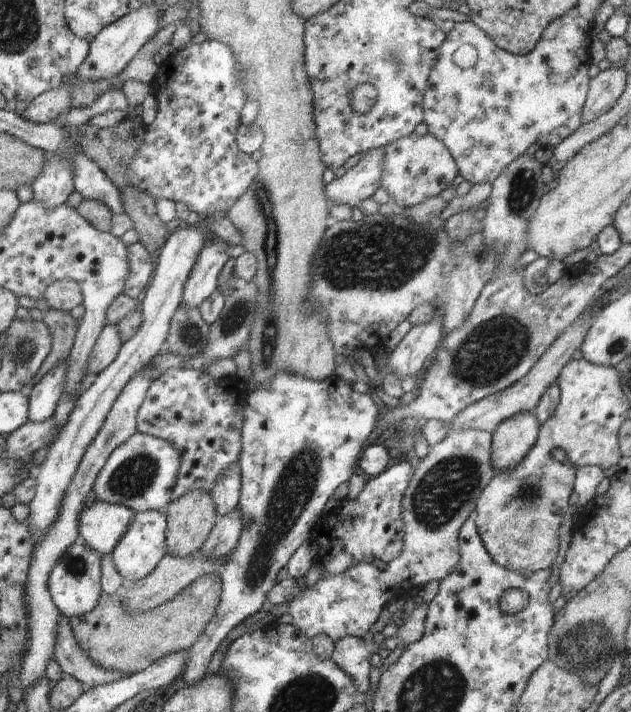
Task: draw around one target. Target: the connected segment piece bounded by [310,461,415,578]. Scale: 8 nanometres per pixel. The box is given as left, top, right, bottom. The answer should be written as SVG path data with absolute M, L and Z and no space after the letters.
M402 461L388 466L378 476L368 477L358 496L343 499L339 507L323 514L310 532L311 540L318 546L314 566L320 566L322 577L341 575L358 563L382 560L388 564L402 554L403 530L401 502L415 469Z

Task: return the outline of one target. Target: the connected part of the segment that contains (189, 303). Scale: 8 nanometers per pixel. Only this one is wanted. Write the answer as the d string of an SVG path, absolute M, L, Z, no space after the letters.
M212 237L207 241L185 282L182 305L189 309L198 308L217 291L220 271L229 259L225 252L226 244L228 248L230 245L222 238Z

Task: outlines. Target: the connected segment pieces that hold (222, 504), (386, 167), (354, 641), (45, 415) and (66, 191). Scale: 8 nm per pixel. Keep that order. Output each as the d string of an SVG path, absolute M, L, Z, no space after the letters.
M238 463L226 469L211 490L211 497L218 516L224 516L237 508L241 489L241 474Z
M415 133L399 138L393 143L385 144L381 147L384 153L382 161L382 174L380 179L380 188L389 194L391 200L394 200L402 208L415 207L425 200L437 197L442 190L451 186L452 180L459 174L457 164L450 151L435 136L430 133L426 135L416 135Z
M345 636L335 642L331 656L331 659L354 679L361 695L365 694L370 686L370 655L368 643L363 639Z
M67 360L56 365L45 377L32 386L29 396L28 420L33 423L52 418L63 393Z
M46 152L43 172L31 184L33 200L42 203L45 209L55 209L68 200L75 188L72 180L71 163Z

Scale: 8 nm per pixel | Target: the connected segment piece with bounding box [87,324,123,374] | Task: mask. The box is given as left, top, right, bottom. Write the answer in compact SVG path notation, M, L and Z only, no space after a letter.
M115 324L106 325L94 345L88 360L87 374L101 373L118 356L123 340L120 338Z

